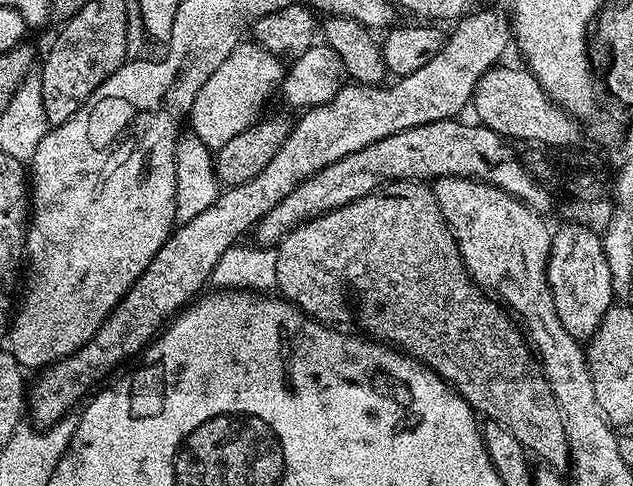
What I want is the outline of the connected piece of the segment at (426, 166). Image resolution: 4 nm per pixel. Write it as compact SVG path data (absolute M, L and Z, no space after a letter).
M451 119L412 127L388 135L326 166L304 179L268 211L253 230L253 240L263 247L277 246L279 241L306 221L344 207L369 193L377 193L383 185L396 181L425 182L440 177L473 177L475 181L487 181L518 201L523 201L535 213L546 215L550 209L551 190L526 168L521 156L514 154L515 146L507 138L484 124L473 124L465 125L462 119Z

